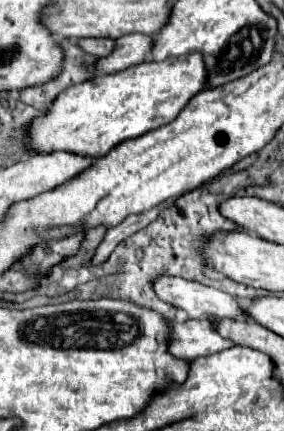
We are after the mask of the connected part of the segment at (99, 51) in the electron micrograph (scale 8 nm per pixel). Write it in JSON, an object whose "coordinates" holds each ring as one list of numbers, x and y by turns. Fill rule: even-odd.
{"coordinates":[[78,39,76,45,80,49,84,49,84,53,102,57,102,55,108,55,114,49,114,39]]}

